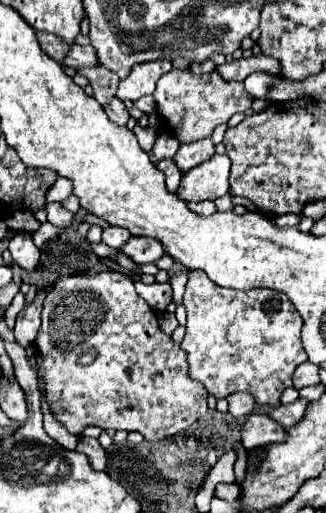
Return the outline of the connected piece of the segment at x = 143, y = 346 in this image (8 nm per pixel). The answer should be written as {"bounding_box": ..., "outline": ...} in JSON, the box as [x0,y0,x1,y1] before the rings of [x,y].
{"bounding_box":[35,271,207,441],"outline":[[[103,271],[103,273],[95,273],[95,275],[87,275],[77,287],[73,287],[73,277],[61,279],[45,297],[43,303],[43,311],[41,311],[41,327],[39,333],[35,337],[35,361],[37,361],[37,371],[39,377],[43,379],[45,385],[45,399],[49,403],[51,413],[57,417],[57,421],[71,433],[71,435],[81,435],[81,431],[89,425],[97,425],[101,429],[115,429],[115,431],[139,431],[145,441],[159,441],[159,439],[167,439],[173,437],[181,431],[185,431],[187,427],[191,427],[199,417],[203,417],[207,413],[207,389],[203,389],[203,385],[199,385],[199,381],[191,379],[189,375],[189,363],[187,363],[187,353],[183,353],[183,349],[171,341],[171,335],[163,333],[157,321],[157,315],[153,313],[153,309],[145,303],[143,297],[137,295],[135,287],[133,287],[133,279],[125,273],[119,271]]]}

